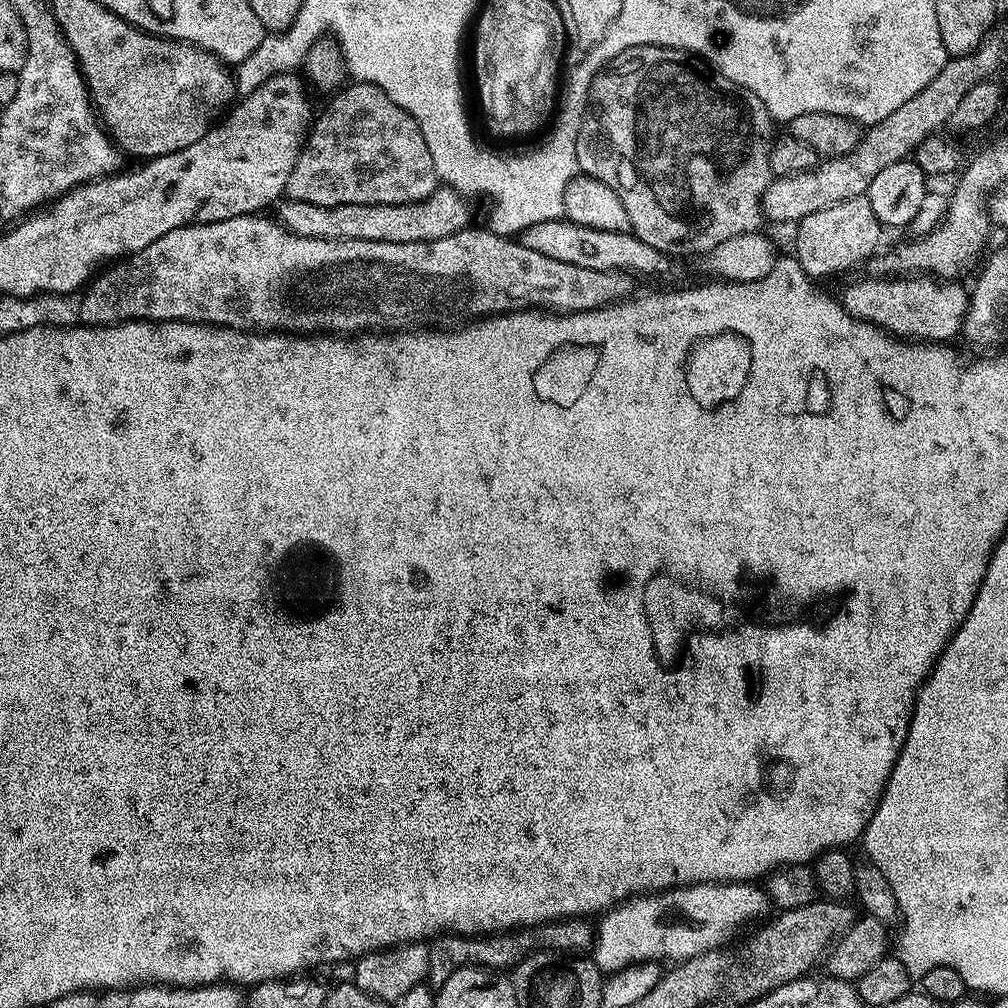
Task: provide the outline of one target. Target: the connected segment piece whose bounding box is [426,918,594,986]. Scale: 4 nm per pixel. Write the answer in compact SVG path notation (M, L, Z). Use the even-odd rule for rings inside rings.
M565 918L553 920L550 924L537 924L527 930L512 930L507 934L492 934L487 938L473 938L459 934L445 934L435 937L428 944L428 975L427 983L439 986L459 968L473 967L489 970L512 970L522 960L527 960L533 952L554 952L568 954L572 948L591 949L594 944L593 925L584 918Z

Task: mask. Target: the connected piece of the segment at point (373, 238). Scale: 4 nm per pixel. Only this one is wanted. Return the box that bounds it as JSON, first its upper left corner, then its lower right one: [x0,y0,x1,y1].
[279,187,469,242]

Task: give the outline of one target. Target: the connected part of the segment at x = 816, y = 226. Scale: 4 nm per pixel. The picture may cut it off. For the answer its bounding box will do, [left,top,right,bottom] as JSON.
[794,195,882,278]

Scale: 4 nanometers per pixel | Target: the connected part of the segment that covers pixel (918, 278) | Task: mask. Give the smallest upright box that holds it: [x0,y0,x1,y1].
[842,274,970,342]

